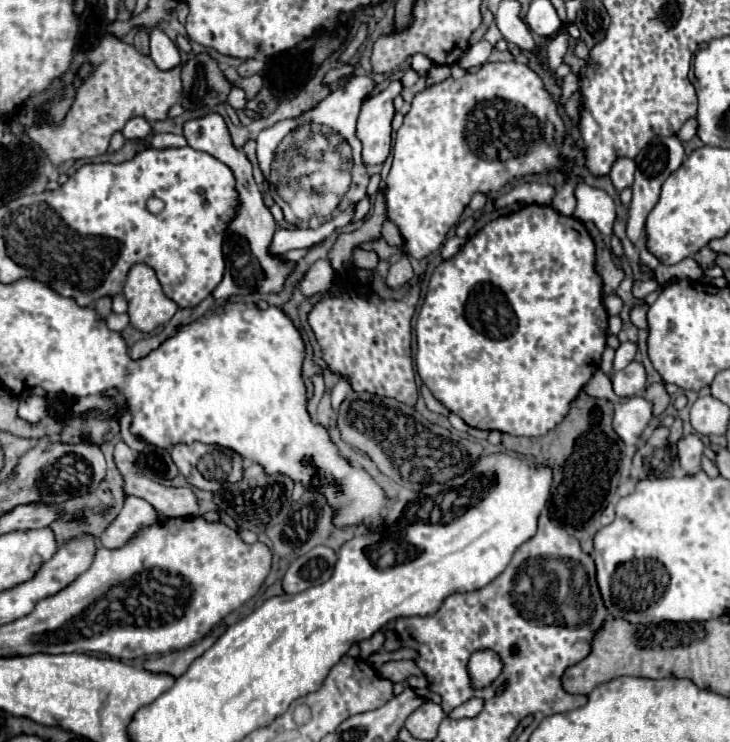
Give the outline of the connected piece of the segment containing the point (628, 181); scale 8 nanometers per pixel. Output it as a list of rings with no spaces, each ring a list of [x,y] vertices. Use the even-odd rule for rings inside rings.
[[[619,156],[615,162],[613,162],[613,168],[609,172],[611,180],[613,180],[613,186],[621,192],[623,188],[627,186],[633,186],[633,176],[635,176],[635,162],[631,158],[625,158],[625,156]]]

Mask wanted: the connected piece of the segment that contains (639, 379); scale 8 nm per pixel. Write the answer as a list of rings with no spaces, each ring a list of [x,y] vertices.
[[[631,362],[623,370],[615,372],[613,378],[613,392],[621,398],[631,398],[635,394],[641,394],[647,388],[647,372],[641,362]]]

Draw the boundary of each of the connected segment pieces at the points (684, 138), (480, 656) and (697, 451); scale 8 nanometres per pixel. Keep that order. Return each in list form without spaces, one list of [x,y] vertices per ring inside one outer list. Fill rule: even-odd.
[[[696,119],[688,120],[677,133],[678,138],[682,142],[687,142],[696,136],[698,130],[698,123]]]
[[[477,650],[467,664],[467,672],[471,676],[473,688],[489,686],[501,674],[501,670],[503,670],[503,662],[499,654],[493,650]]]
[[[685,436],[679,440],[679,460],[681,468],[687,476],[695,476],[701,472],[701,460],[703,460],[703,442],[697,436]]]

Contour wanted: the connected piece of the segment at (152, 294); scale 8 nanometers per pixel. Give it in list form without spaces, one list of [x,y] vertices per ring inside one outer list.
[[[145,264],[131,268],[123,294],[129,304],[129,322],[139,332],[153,332],[157,326],[167,324],[177,312],[177,304],[163,294],[155,272]]]

